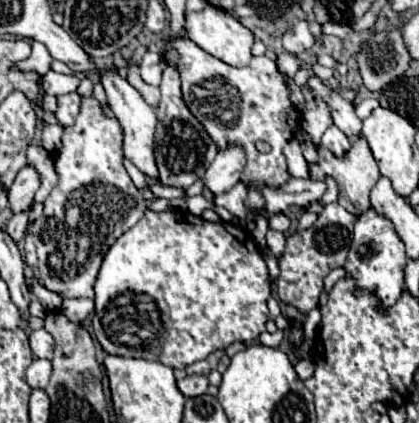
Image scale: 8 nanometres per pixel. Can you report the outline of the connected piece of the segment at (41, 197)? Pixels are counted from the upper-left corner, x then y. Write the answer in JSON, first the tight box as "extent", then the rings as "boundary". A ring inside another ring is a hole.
{"extent":[27,144,57,202],"boundary":[[[31,144],[29,150],[27,150],[27,162],[33,164],[33,166],[39,170],[41,178],[43,178],[41,188],[37,190],[33,202],[45,202],[45,198],[49,196],[49,192],[53,190],[53,186],[57,186],[55,166],[53,166],[53,162],[47,158],[47,152],[45,152],[43,148],[37,148],[35,144]]]}

